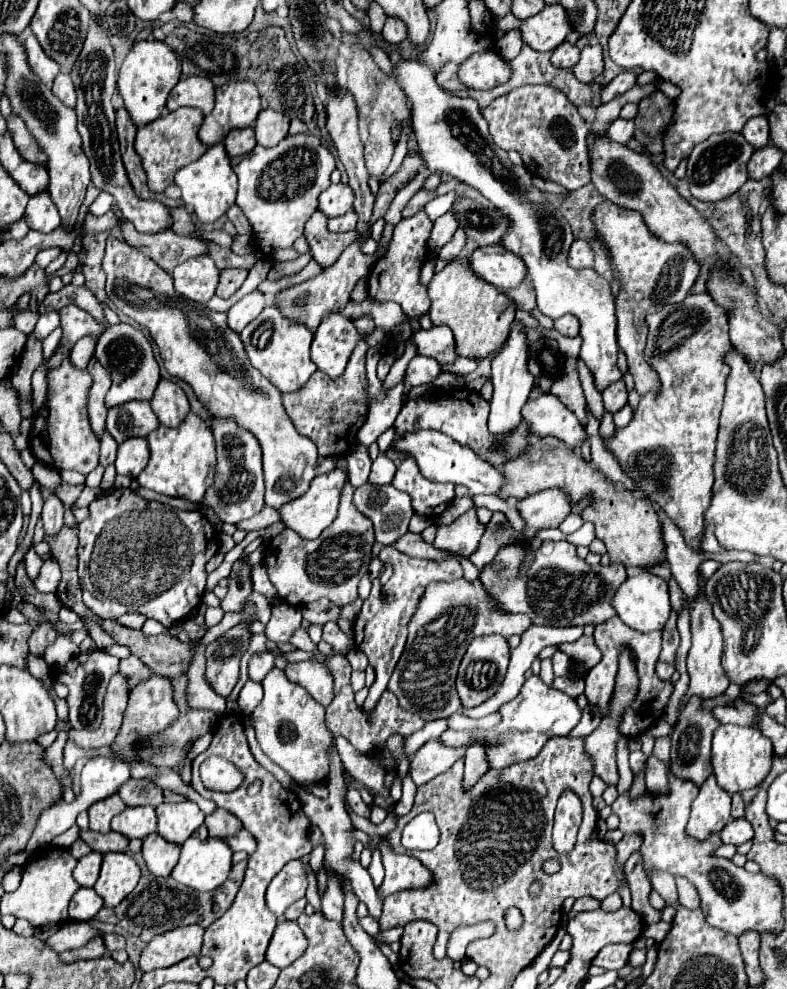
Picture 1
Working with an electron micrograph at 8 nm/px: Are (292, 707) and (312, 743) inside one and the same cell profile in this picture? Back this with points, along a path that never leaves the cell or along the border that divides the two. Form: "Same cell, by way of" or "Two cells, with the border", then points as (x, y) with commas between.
Same cell, by way of (306, 725)

